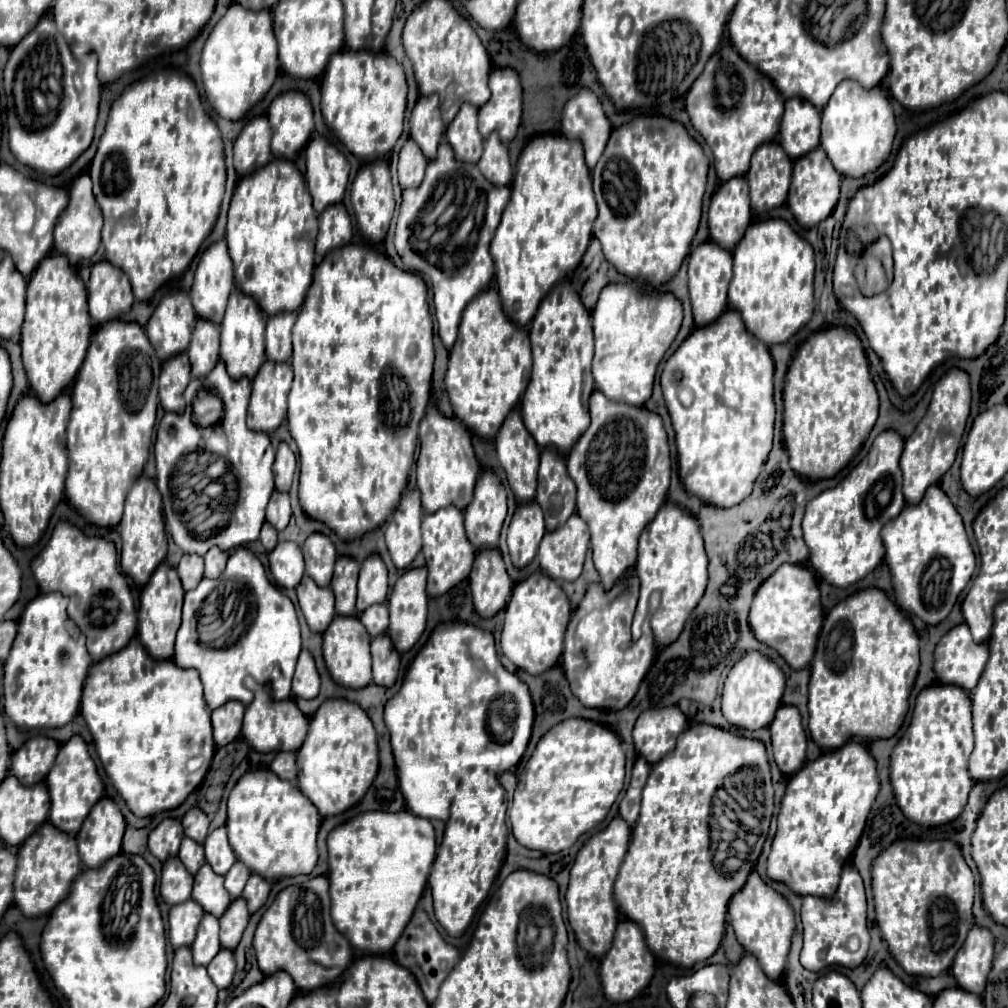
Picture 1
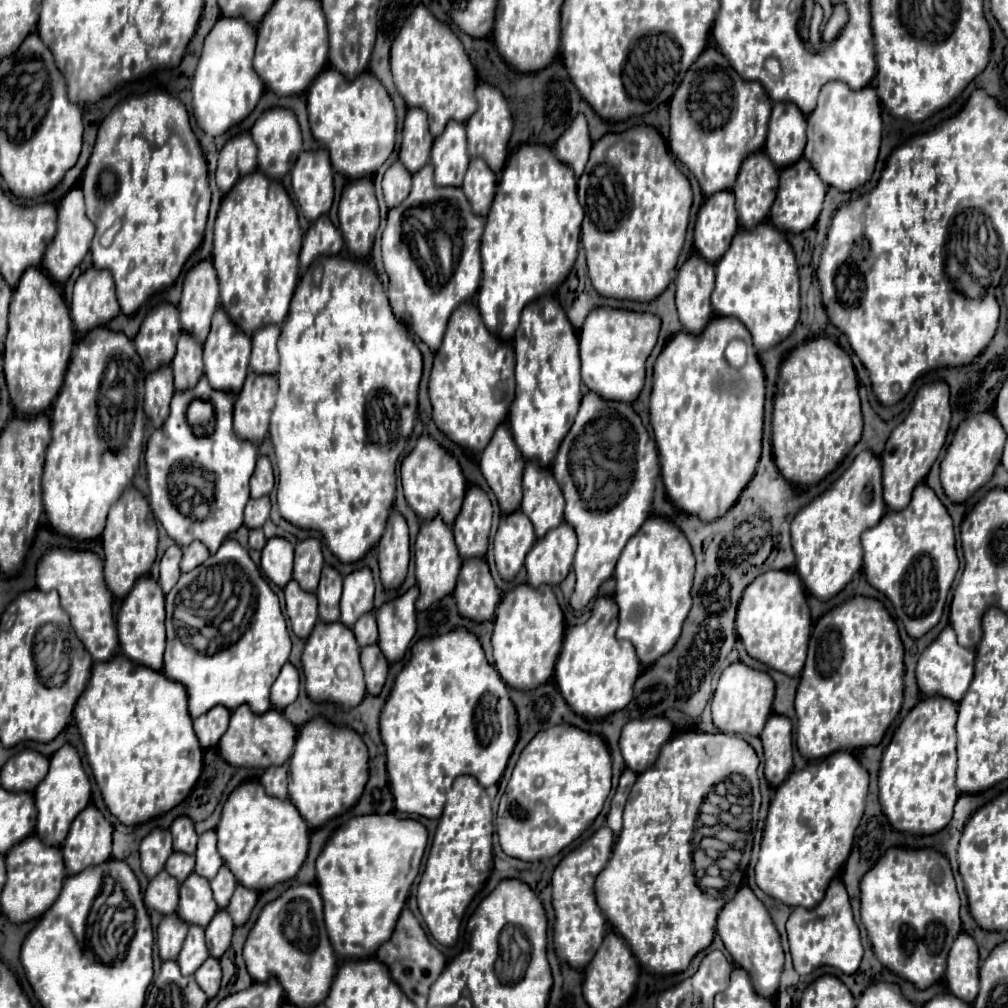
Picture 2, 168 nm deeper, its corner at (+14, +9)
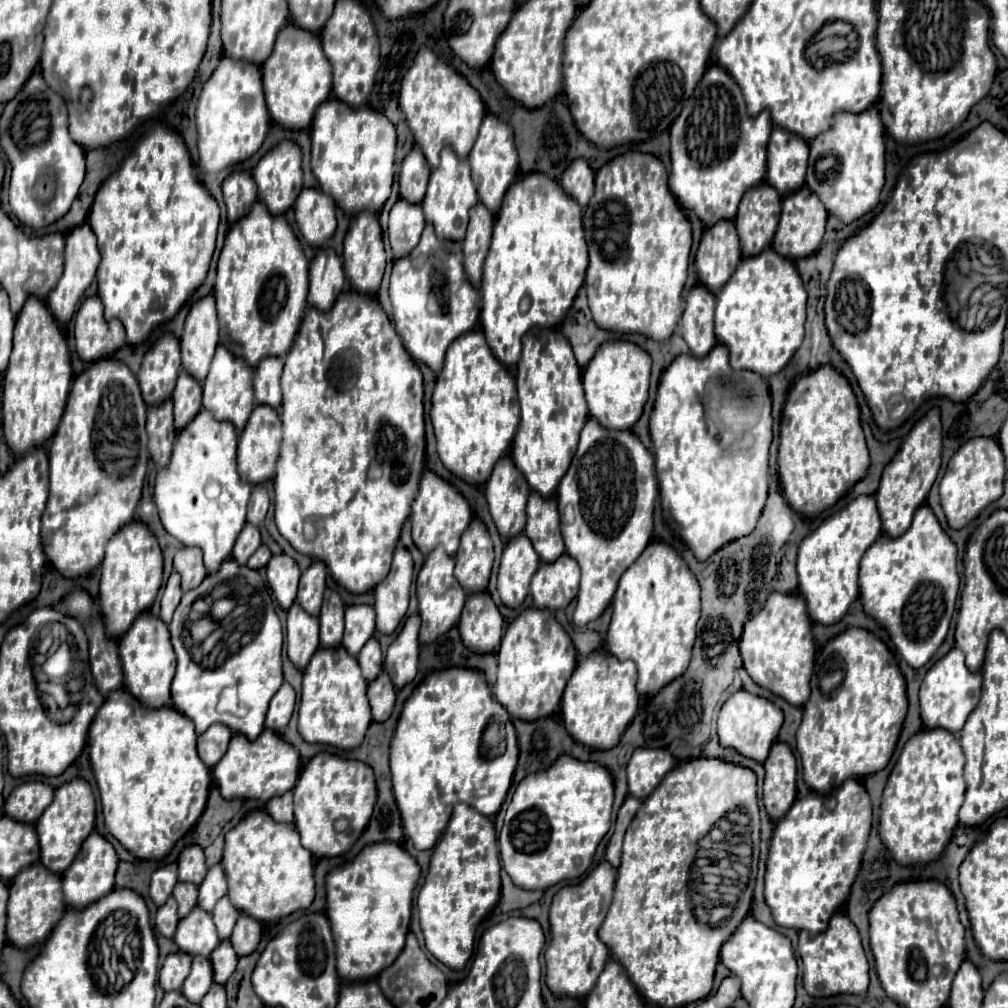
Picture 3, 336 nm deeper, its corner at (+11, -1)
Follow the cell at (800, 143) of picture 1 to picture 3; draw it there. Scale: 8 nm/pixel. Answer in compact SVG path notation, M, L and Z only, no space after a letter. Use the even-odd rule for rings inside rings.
M775 128L767 148L767 184L781 196L787 196L805 186L805 170L809 144L787 130Z

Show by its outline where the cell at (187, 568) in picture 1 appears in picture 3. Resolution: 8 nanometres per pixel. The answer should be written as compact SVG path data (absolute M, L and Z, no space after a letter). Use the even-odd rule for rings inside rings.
M173 572L169 582L167 582L167 586L165 586L163 598L161 598L161 620L165 624L171 622L171 616L175 612L175 608L179 606L181 596L183 596L183 592L181 592L181 586L179 586L179 574Z

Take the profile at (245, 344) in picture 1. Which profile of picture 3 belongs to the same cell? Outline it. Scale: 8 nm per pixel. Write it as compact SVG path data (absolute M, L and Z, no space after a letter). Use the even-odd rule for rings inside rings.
M217 346L215 358L211 362L211 370L203 382L203 408L213 412L217 418L229 420L231 424L235 424L237 432L241 432L255 408L251 378L253 378L253 370L247 370L243 362L235 362L235 358L231 358L231 354L223 350L223 346Z

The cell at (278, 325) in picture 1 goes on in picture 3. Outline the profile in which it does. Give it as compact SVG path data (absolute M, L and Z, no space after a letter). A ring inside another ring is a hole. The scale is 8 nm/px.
M267 358L259 370L255 370L253 386L255 386L255 404L267 404L271 408L281 406L281 372L283 360L281 358Z

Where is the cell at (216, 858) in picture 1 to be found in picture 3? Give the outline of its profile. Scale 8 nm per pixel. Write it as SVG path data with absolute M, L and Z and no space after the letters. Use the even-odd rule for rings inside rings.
M215 864L213 868L209 868L207 878L199 886L199 908L205 912L213 912L217 900L221 900L225 894L227 894L227 880L221 864Z

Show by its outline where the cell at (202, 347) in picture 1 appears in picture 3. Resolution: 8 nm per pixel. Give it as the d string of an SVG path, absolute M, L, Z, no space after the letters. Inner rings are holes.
M181 370L171 400L175 412L175 430L179 432L201 410L201 384L195 382L195 378L191 378L185 370Z

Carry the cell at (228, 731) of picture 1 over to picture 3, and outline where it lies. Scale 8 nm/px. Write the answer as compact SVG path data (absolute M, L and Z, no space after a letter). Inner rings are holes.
M211 726L211 730L207 730L207 734L201 734L197 738L197 754L199 758L213 768L223 754L227 752L227 744L231 740L231 730L227 730L227 726Z

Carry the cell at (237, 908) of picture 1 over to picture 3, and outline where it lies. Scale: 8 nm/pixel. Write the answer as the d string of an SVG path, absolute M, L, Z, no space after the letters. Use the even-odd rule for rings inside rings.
M221 942L209 960L213 966L213 982L225 986L227 978L235 972L235 966L237 966L237 954L233 946L229 942Z

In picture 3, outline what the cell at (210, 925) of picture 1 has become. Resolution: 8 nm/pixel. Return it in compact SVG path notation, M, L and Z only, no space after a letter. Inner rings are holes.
M193 958L193 966L191 966L191 974L187 976L185 984L183 984L183 996L191 1002L191 1004L201 1004L203 996L209 992L209 988L213 986L213 968L211 962L207 958Z

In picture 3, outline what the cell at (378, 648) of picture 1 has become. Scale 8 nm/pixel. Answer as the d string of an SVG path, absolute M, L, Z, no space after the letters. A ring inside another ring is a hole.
M381 672L379 678L369 684L367 696L371 704L373 722L385 722L395 706L395 688L391 686L391 680L387 678L385 672Z

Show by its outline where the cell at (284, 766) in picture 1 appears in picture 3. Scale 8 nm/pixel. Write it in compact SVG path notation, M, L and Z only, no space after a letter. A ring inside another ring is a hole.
M293 792L281 794L279 798L271 798L271 802L265 804L265 810L269 816L277 822L293 822Z

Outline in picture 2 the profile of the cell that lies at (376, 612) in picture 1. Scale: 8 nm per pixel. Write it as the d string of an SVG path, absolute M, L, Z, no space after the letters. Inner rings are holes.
M366 612L362 614L356 624L354 624L354 636L358 640L360 646L368 646L368 644L376 644L378 642L378 630L376 630L376 618L374 612Z

